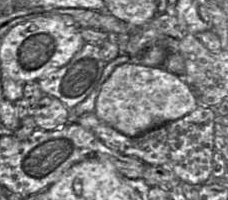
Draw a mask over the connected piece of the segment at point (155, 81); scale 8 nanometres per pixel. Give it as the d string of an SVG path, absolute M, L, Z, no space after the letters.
M130 61L117 66L103 83L94 113L117 131L134 137L178 120L194 111L198 105L195 94L179 76L163 66L150 67Z

